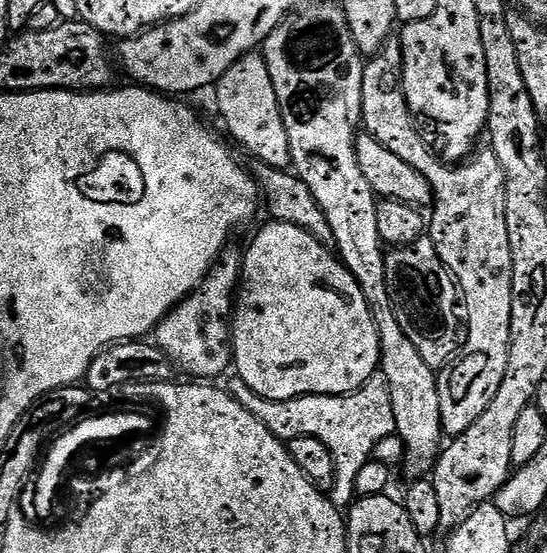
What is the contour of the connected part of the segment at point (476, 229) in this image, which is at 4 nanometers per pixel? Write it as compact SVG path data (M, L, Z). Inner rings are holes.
M397 39L386 41L383 48L378 51L373 57L365 61L365 70L363 71L363 103L361 104L361 125L364 132L370 133L375 140L383 143L383 147L387 147L387 151L392 151L395 155L399 155L399 159L403 159L403 163L415 167L415 171L419 171L419 175L423 175L427 179L427 183L433 188L433 203L430 216L427 221L427 236L435 243L435 251L439 255L439 259L453 274L459 290L459 297L462 302L469 304L469 313L467 309L467 336L465 346L461 349L459 356L448 367L440 370L437 378L437 386L439 387L439 415L441 416L441 431L446 438L452 439L461 437L467 431L467 427L471 427L471 423L475 423L475 419L479 419L479 415L483 415L483 411L487 411L487 407L491 407L491 399L495 399L495 391L499 391L499 383L503 383L505 372L507 371L507 355L509 354L509 336L511 335L511 295L513 294L513 268L511 267L511 239L507 239L507 207L505 206L505 176L503 175L503 163L499 163L499 159L495 155L492 147L481 147L476 150L468 159L460 163L450 163L441 160L432 149L427 147L427 143L423 143L423 139L419 135L419 131L413 125L413 117L409 114L407 107L407 99L401 76L403 75L403 51L401 50L401 42Z

